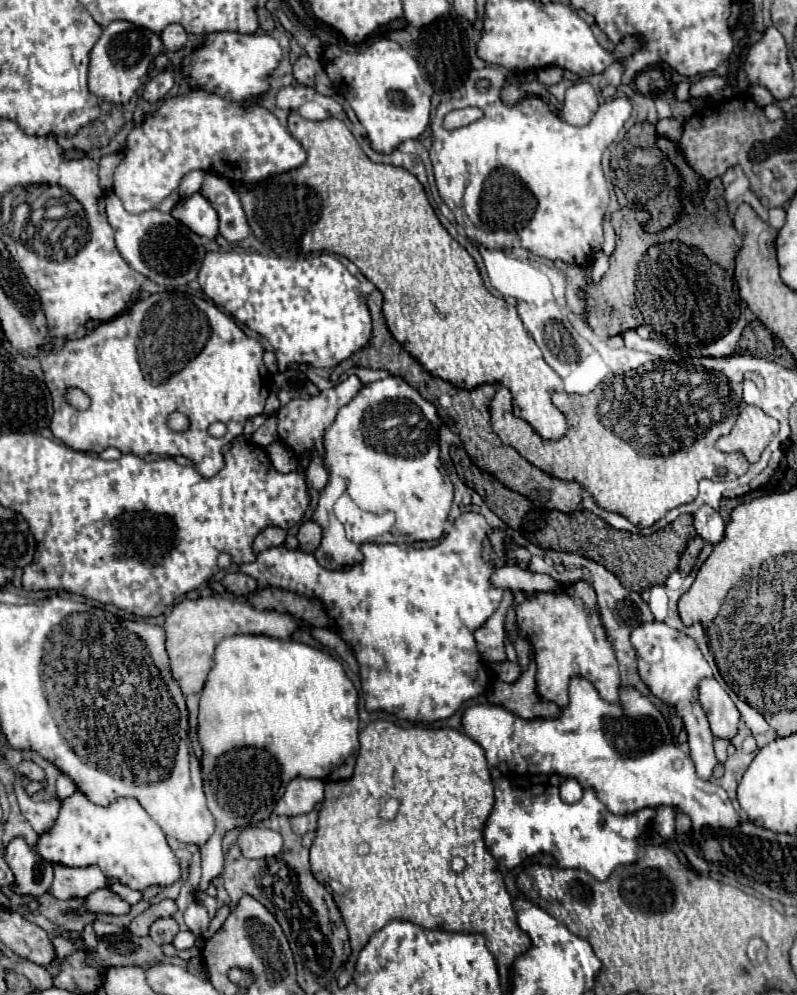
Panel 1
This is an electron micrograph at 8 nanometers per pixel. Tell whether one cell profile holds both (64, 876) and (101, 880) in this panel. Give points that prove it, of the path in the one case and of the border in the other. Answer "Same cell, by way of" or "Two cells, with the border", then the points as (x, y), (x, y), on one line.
Same cell, by way of (94, 878)

